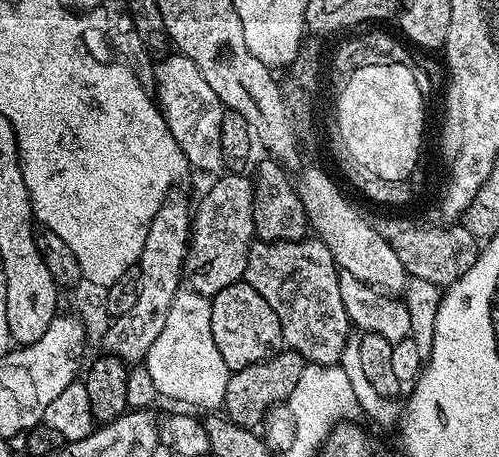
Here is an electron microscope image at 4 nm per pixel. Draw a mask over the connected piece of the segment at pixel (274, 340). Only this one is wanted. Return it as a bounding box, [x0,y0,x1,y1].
[209,279,282,370]

